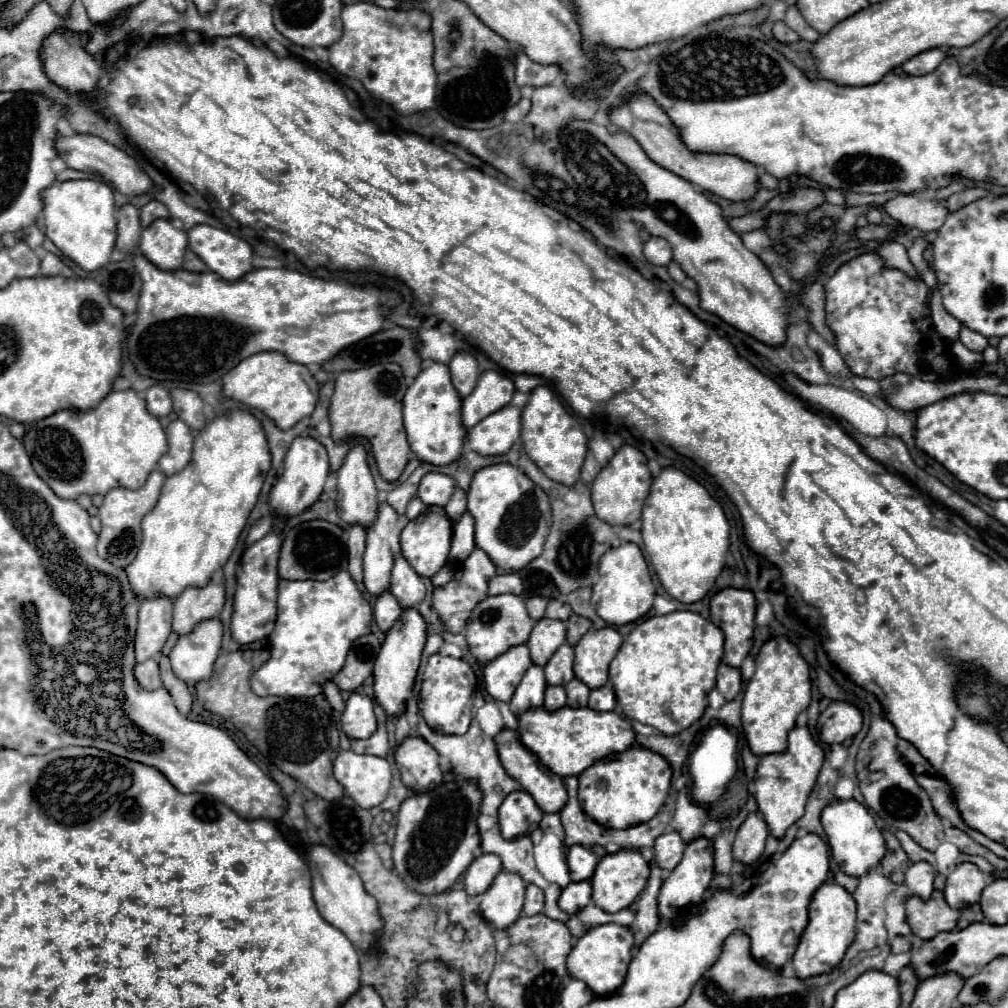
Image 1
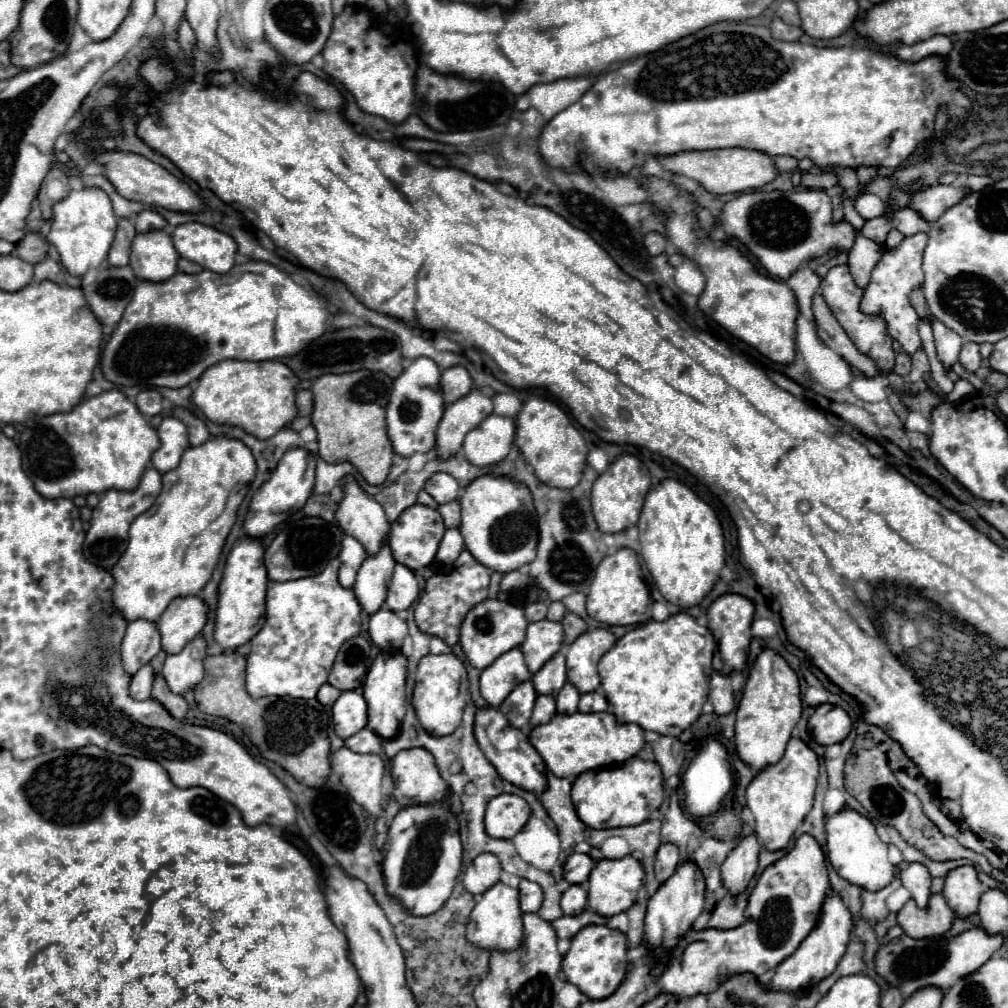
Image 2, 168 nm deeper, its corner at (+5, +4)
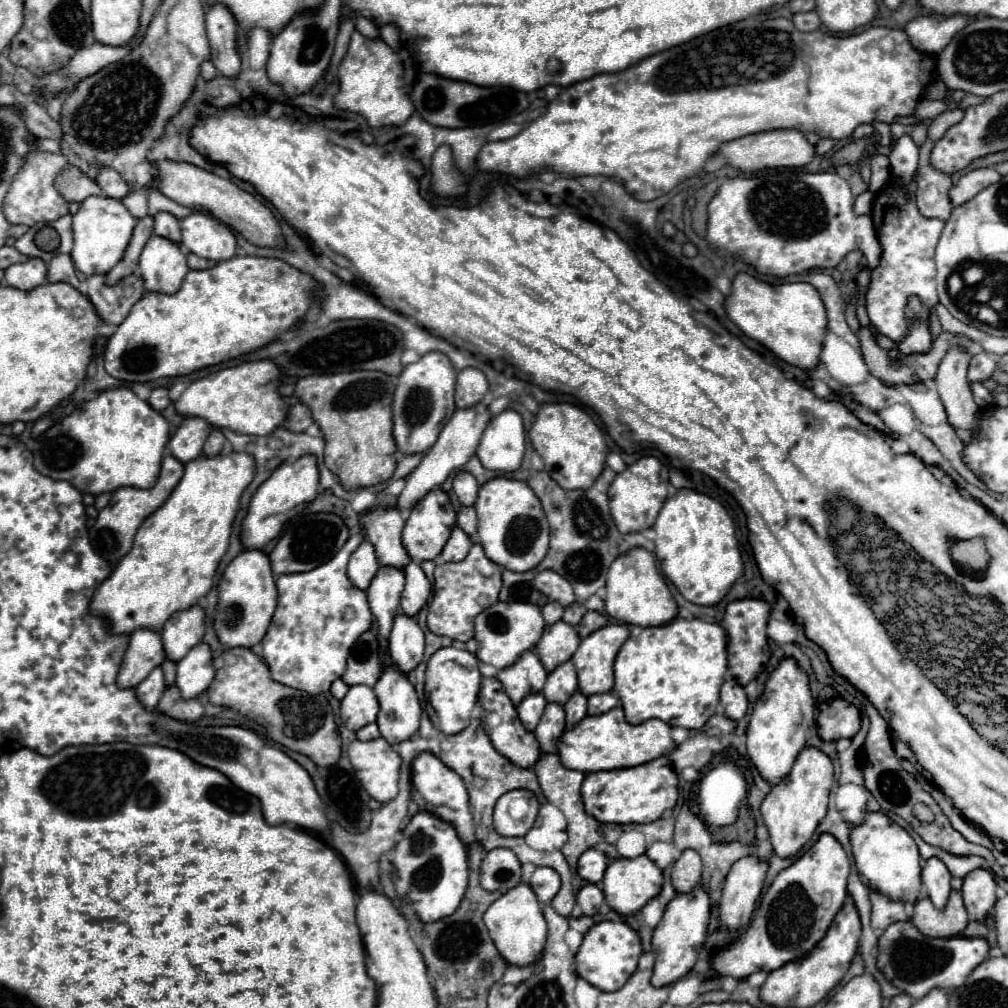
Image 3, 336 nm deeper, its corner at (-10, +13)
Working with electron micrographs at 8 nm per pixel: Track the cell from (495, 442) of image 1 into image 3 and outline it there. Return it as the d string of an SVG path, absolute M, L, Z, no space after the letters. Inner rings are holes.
M507 409L495 415L477 447L477 457L483 467L509 473L519 469L525 453L525 427L515 409Z

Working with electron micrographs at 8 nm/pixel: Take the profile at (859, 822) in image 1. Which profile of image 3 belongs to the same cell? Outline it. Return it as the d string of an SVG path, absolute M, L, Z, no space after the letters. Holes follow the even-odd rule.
M867 813L863 823L851 827L851 849L855 857L857 871L861 881L879 891L889 895L891 899L919 899L921 889L921 865L919 865L919 851L911 835L891 821L885 813Z

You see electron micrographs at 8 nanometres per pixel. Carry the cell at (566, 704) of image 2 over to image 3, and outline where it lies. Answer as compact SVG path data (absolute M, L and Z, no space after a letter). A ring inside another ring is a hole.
M575 691L563 707L567 713L567 727L571 727L571 723L579 723L579 719L587 715L587 697L581 691Z

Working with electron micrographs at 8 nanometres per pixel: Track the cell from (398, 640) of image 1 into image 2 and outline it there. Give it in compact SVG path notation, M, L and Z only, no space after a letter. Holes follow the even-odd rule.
M378 654L374 664L368 670L366 682L364 682L364 700L368 704L368 724L366 728L372 728L380 738L390 740L396 736L400 722L406 714L406 658L402 654Z

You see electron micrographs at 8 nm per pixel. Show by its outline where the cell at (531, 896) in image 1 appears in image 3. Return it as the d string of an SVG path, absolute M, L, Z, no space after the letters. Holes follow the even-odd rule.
M537 867L535 873L529 879L529 885L535 891L539 903L545 905L545 903L549 903L557 895L557 891L561 887L561 879L559 879L559 875L553 869Z

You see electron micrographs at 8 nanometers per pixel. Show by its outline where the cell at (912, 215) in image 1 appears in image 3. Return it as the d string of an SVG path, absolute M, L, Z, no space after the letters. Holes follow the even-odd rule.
M975 169L963 175L951 189L949 189L949 199L953 207L963 205L967 199L973 199L979 191L989 187L991 183L997 183L1001 175L995 169Z

